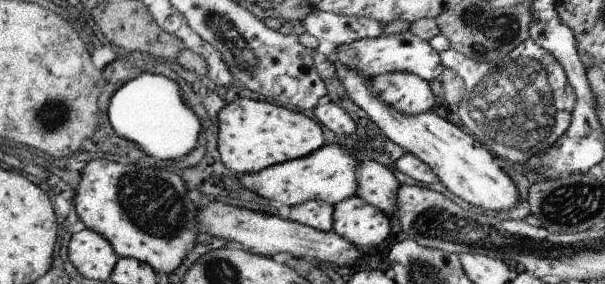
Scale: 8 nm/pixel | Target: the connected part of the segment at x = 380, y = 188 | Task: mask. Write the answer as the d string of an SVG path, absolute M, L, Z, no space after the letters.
M359 161L359 189L356 197L392 215L399 207L398 195L401 183L395 172L377 161Z

